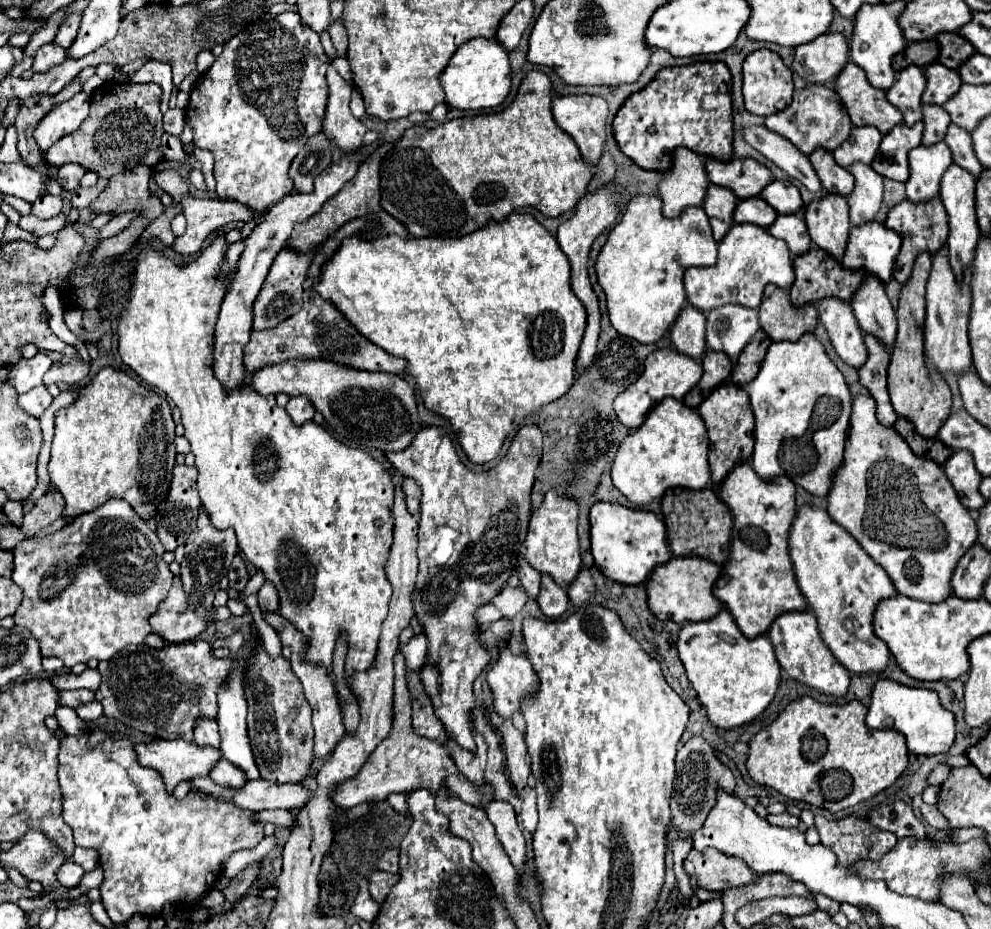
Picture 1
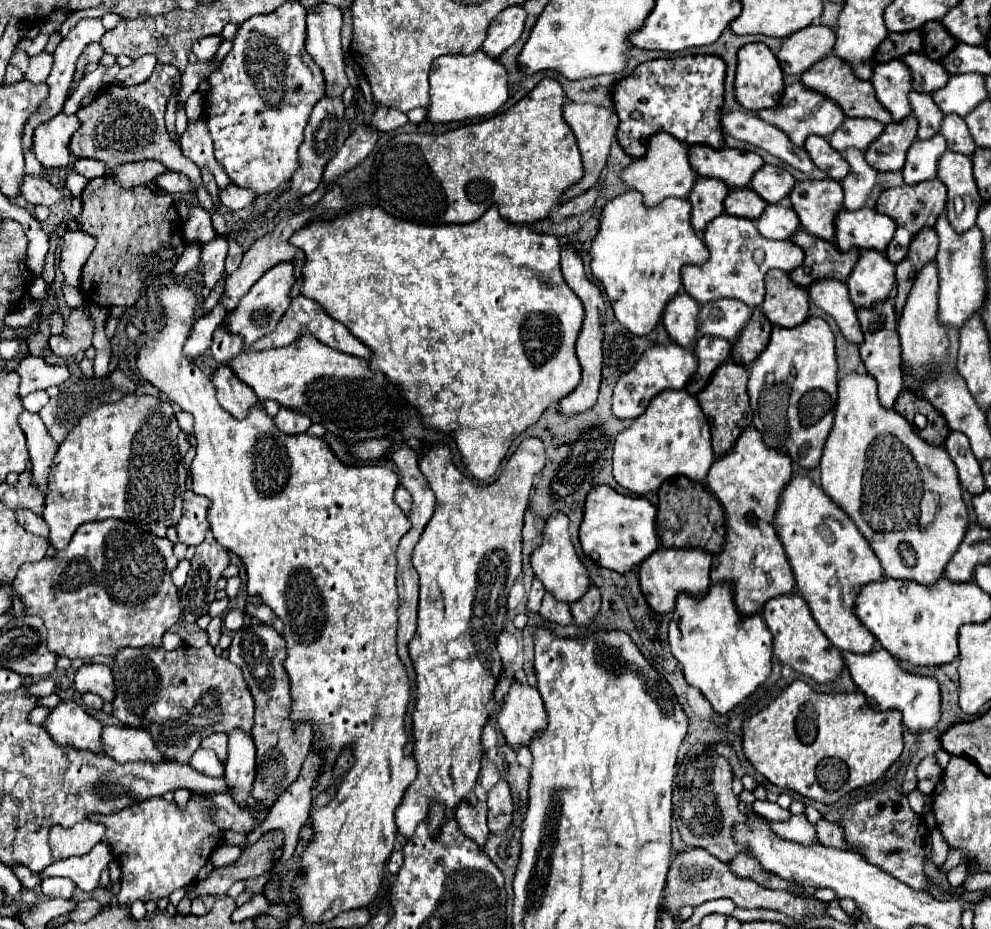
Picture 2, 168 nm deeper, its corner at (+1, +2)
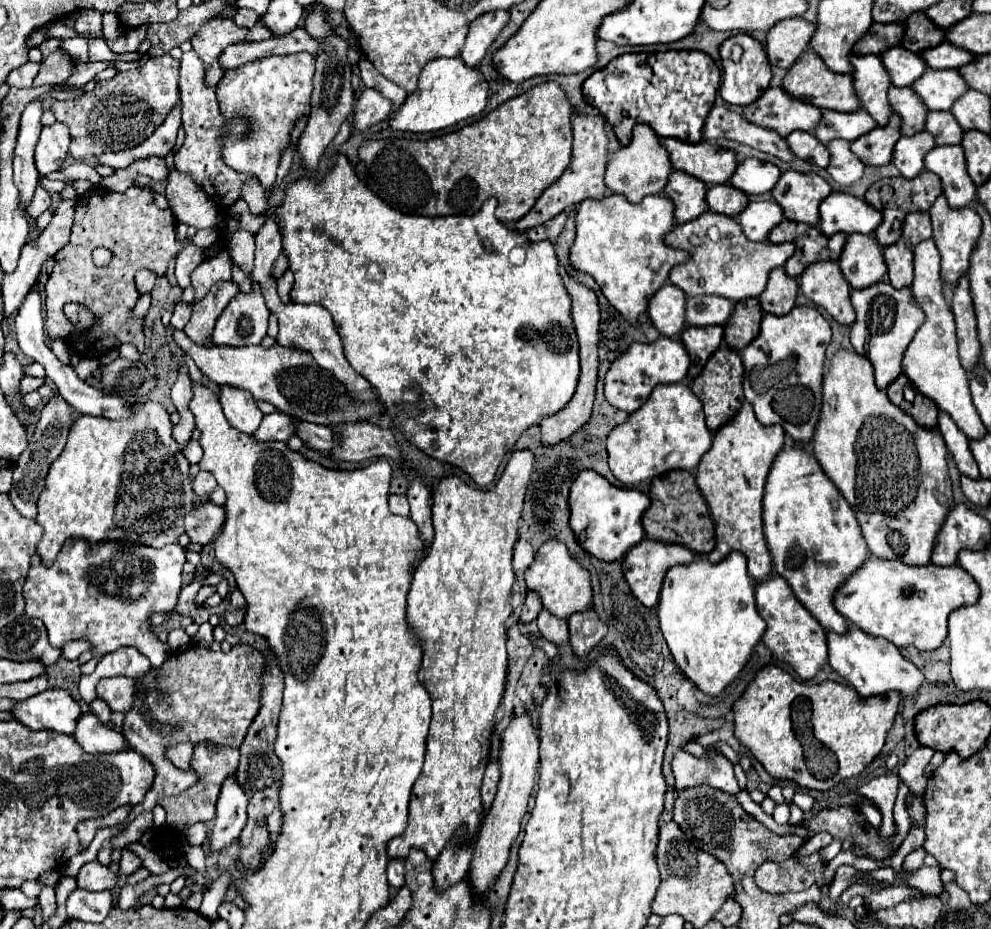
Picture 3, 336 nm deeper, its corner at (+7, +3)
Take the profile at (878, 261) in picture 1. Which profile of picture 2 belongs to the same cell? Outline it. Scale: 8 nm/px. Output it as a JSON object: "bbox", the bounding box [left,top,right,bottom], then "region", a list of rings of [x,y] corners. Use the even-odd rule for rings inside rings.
{"bbox":[835,208,893,250],"region":[[[859,208],[857,212],[841,210],[835,220],[835,244],[839,250],[849,250],[853,246],[885,250],[893,232],[893,220],[871,208]]]}

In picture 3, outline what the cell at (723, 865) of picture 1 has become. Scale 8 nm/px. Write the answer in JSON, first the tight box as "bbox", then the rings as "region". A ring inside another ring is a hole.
{"bbox":[755,857,815,893],"region":[[[789,857],[783,863],[765,861],[759,865],[755,871],[755,883],[769,893],[791,893],[811,887],[815,879],[795,857]]]}

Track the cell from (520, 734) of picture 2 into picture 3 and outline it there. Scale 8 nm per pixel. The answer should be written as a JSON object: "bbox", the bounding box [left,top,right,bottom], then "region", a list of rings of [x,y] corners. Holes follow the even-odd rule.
{"bbox":[469,713,539,891],"region":[[[513,713],[507,729],[501,733],[501,749],[499,749],[499,767],[501,767],[501,781],[495,795],[495,801],[489,809],[489,815],[485,815],[481,831],[473,845],[473,861],[469,867],[471,879],[475,883],[475,891],[487,891],[491,881],[501,873],[501,869],[507,863],[509,849],[519,833],[521,817],[527,809],[529,793],[535,785],[539,765],[539,737],[531,721],[531,713]]]}

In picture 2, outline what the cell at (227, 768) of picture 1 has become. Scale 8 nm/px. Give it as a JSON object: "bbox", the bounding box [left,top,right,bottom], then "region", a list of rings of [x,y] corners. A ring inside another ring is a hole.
{"bbox":[189,748,225,776],"region":[[[197,748],[197,752],[189,758],[189,766],[201,774],[207,774],[207,776],[223,776],[223,772],[225,772],[225,768],[217,760],[215,752],[205,750],[205,748]]]}

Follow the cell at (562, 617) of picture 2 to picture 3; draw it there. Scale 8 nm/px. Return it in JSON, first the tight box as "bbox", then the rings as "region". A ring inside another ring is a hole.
{"bbox":[537,609,569,645],"region":[[[541,609],[537,615],[537,627],[543,639],[559,645],[569,639],[569,629],[567,629],[567,619],[551,615],[547,609]]]}

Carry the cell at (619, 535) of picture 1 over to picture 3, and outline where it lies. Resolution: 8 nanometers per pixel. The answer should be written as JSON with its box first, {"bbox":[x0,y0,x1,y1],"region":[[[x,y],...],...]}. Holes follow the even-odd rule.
{"bbox":[569,471,649,561],"region":[[[581,471],[573,481],[569,507],[575,539],[587,553],[601,561],[619,561],[631,547],[639,545],[639,541],[645,539],[641,517],[649,507],[649,497],[637,489],[615,487],[595,471]]]}

